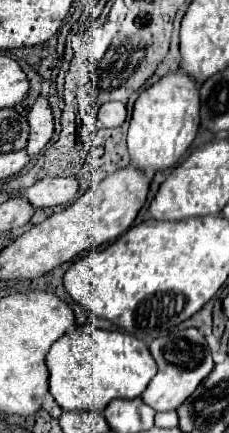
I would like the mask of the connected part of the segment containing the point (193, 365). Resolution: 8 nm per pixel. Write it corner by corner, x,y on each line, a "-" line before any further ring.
187,328
155,338
149,348
151,348
151,356
157,362
159,372
151,378
141,398
157,412
177,410
177,406
181,406
201,384
201,380
213,370
213,360
211,360
211,350
207,346
207,340
197,328

